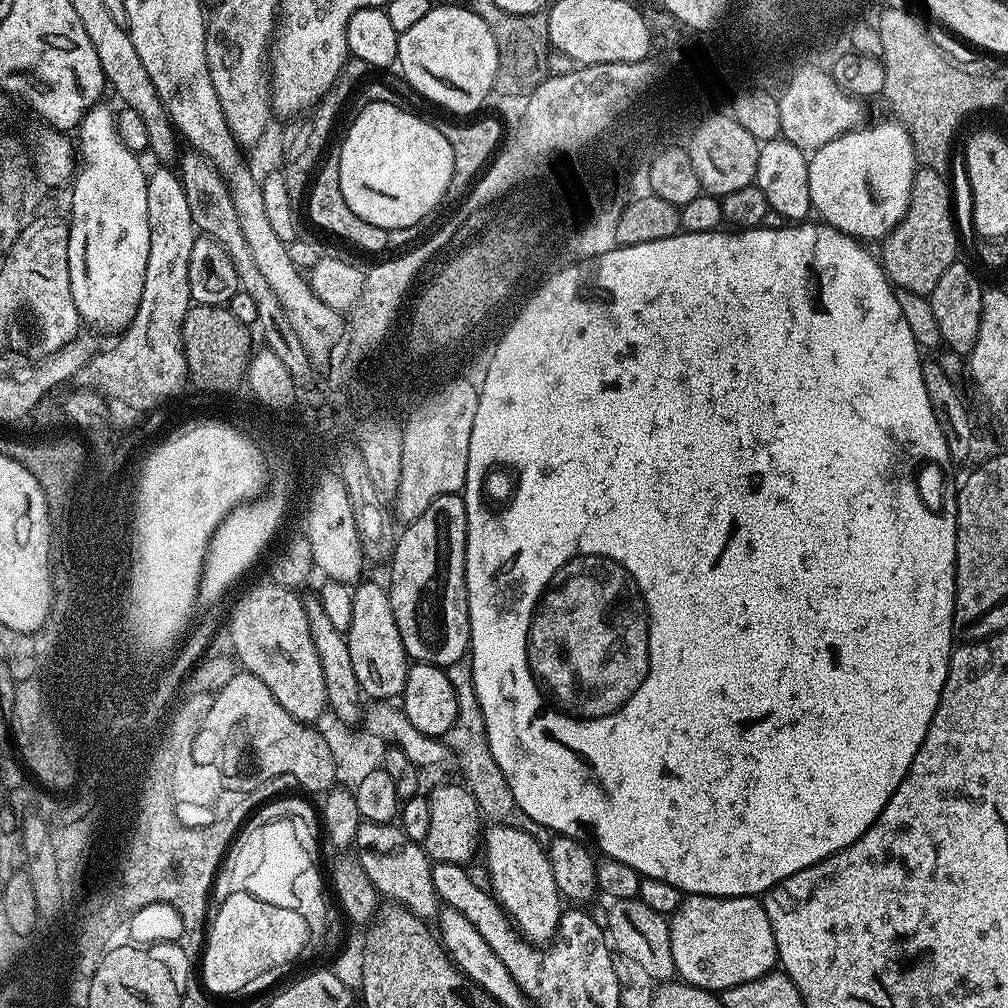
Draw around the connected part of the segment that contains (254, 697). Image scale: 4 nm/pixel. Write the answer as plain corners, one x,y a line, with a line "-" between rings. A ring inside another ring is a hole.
246,671
230,678
212,696
212,705
204,716
203,727
222,726
224,722
238,722
248,728
248,746
252,752
262,752
262,772
268,776
282,776
297,780
308,792
323,794
337,783
338,765
332,757
331,748
324,740
323,731
309,726
303,720
295,720
270,694
261,680
-
277,724
280,728
272,728

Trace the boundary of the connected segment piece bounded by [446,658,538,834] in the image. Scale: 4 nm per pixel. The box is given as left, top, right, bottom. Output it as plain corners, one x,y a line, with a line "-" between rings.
465,658
448,665
446,669
450,678
450,686
454,686
458,698
458,718
454,718
454,726
450,726
446,737
446,748
456,759
460,767
462,783
468,792
476,799
476,805
480,807
485,817
492,819
491,823
506,828
520,828
523,832
535,833
538,825
523,812
514,802
514,794
498,766
494,762
494,754
490,754
490,742
486,734
486,722
482,714
482,706
478,702
478,694
474,686
474,674
472,673
472,661

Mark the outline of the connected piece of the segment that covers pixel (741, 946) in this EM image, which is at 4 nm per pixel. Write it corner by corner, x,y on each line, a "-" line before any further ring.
685,895
668,920
668,929
676,976
696,988
733,988
765,976
777,967
770,918
757,897

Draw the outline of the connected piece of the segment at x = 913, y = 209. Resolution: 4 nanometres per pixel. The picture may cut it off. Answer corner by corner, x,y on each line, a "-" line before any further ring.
919,167
912,173
912,185
908,190
907,207
899,220
893,225
891,232
884,237
878,259
884,266
889,280
901,292
931,297
934,286
938,286
938,278
946,274
951,264
957,263
956,256
956,220
952,217
952,192
948,189
945,177
933,169

